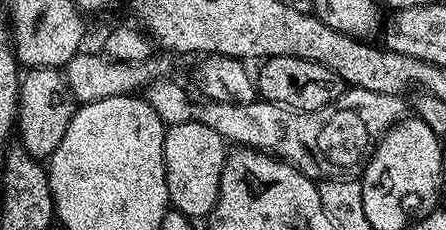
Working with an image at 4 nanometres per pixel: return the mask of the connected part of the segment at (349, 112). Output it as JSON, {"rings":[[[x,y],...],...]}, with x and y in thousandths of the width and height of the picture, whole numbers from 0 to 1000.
{"rings":[[[381,335],[345,348],[323,396],[332,457],[350,474],[365,535],[455,535],[466,561],[484,561],[509,626],[594,657],[655,713],[666,743],[706,787],[800,765],[830,704],[839,652],[874,557],[915,500],[915,448],[904,417],[834,404],[834,387],[805,378],[769,391],[758,435],[706,483],[666,483],[585,422],[572,426],[567,448],[482,430],[435,448],[437,417],[428,413],[404,365],[388,361]]]}

